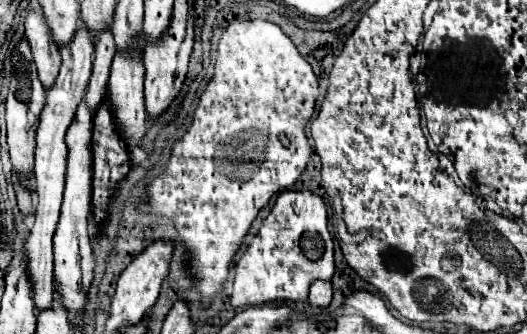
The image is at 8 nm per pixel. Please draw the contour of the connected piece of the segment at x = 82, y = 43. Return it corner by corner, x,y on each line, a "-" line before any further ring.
79,28
77,36
71,44
61,48
61,72
57,76
57,84
49,88
47,104
41,112
39,130
37,130
37,152
35,152
35,192
37,192
37,210
35,210
35,224
33,230
25,242
25,264
27,274
33,286
33,302
35,312
43,312
51,308
53,302
53,234
55,226
59,222
59,210
63,202
63,188
65,188
65,168
67,168
67,144
65,144
65,132
69,124
73,122
73,116
77,112
77,106
81,98
85,96
91,66
93,66
93,42
87,28

